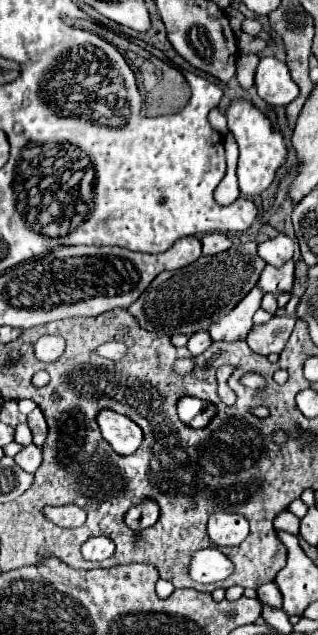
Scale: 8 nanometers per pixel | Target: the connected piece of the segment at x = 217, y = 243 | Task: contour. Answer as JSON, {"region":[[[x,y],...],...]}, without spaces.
{"region":[[[208,233],[204,235],[202,245],[204,245],[204,255],[216,255],[230,247],[230,239],[224,233]]]}

